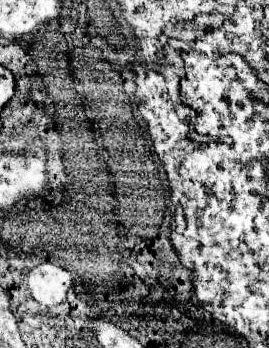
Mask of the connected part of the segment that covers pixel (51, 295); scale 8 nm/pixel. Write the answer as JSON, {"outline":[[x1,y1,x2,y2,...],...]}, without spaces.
{"outline":[[45,261,37,267,31,269,29,279,27,279,27,289,31,297,43,305,43,307,53,307,65,301,67,291,71,287,71,275,63,267]]}

